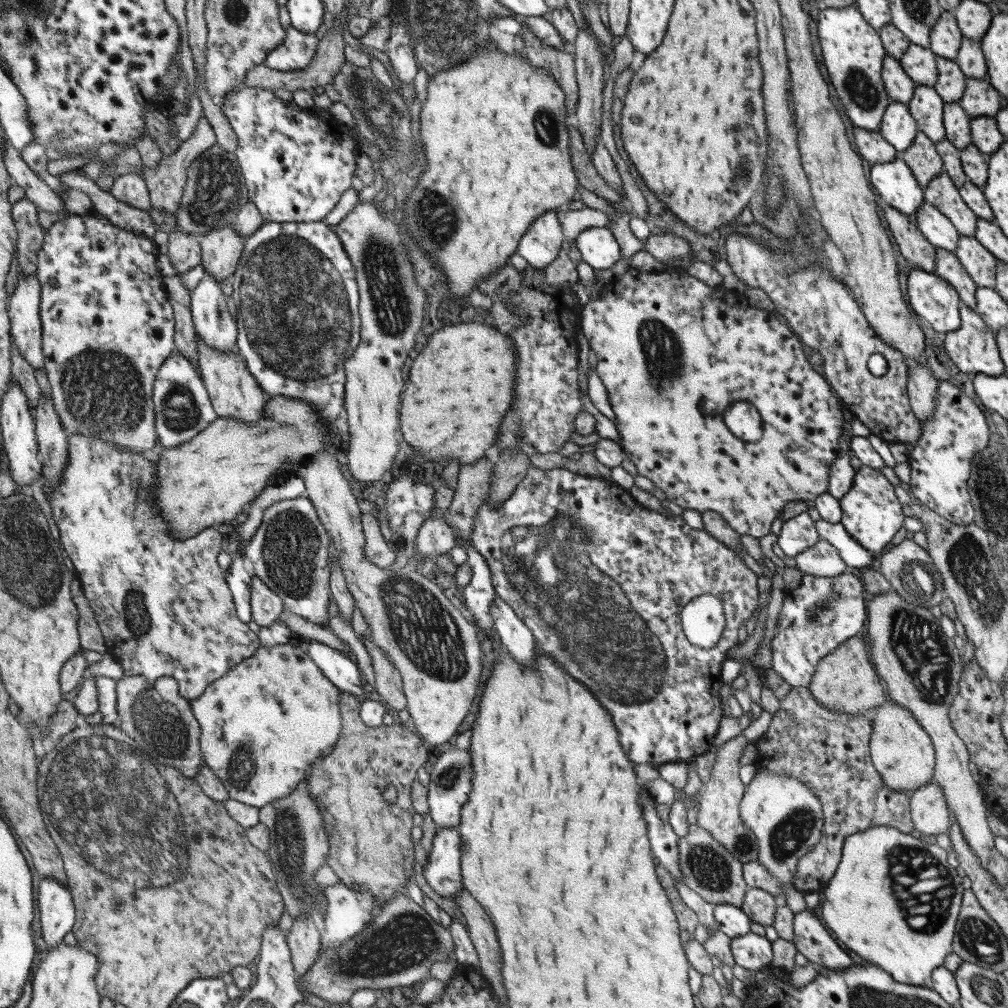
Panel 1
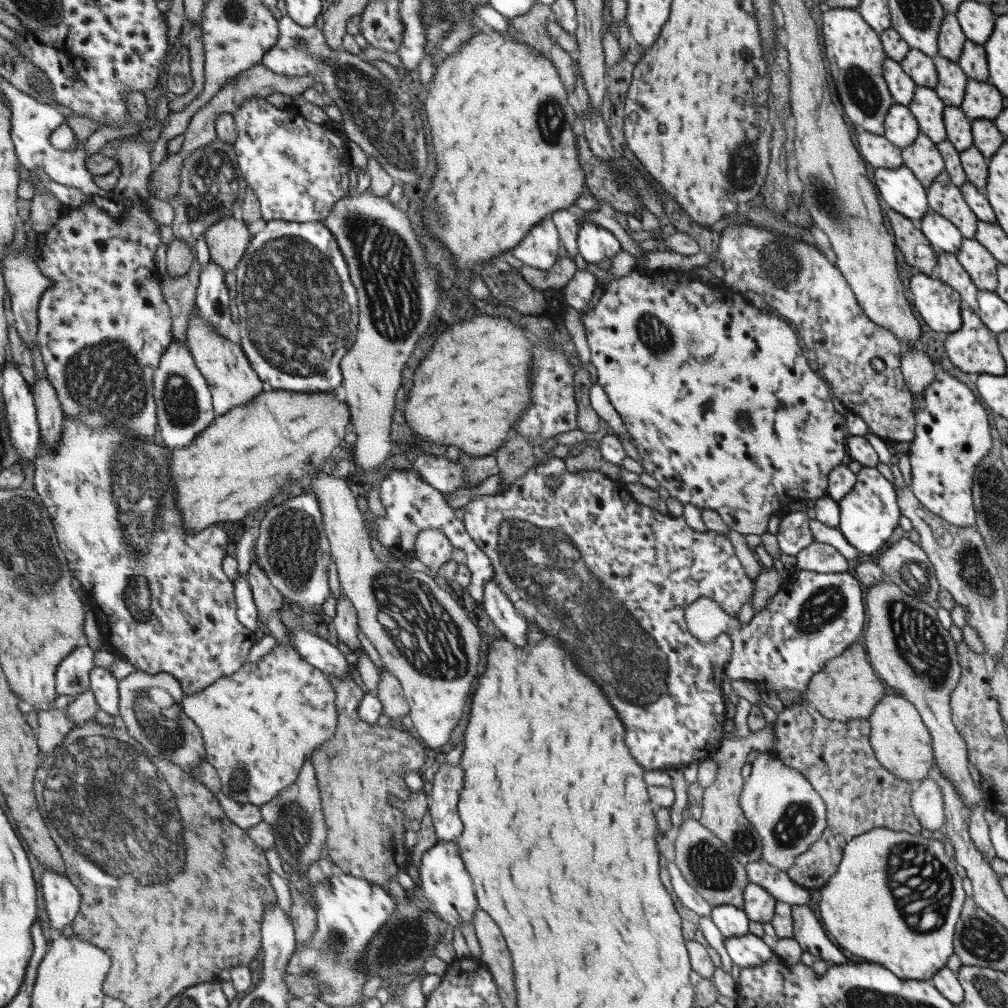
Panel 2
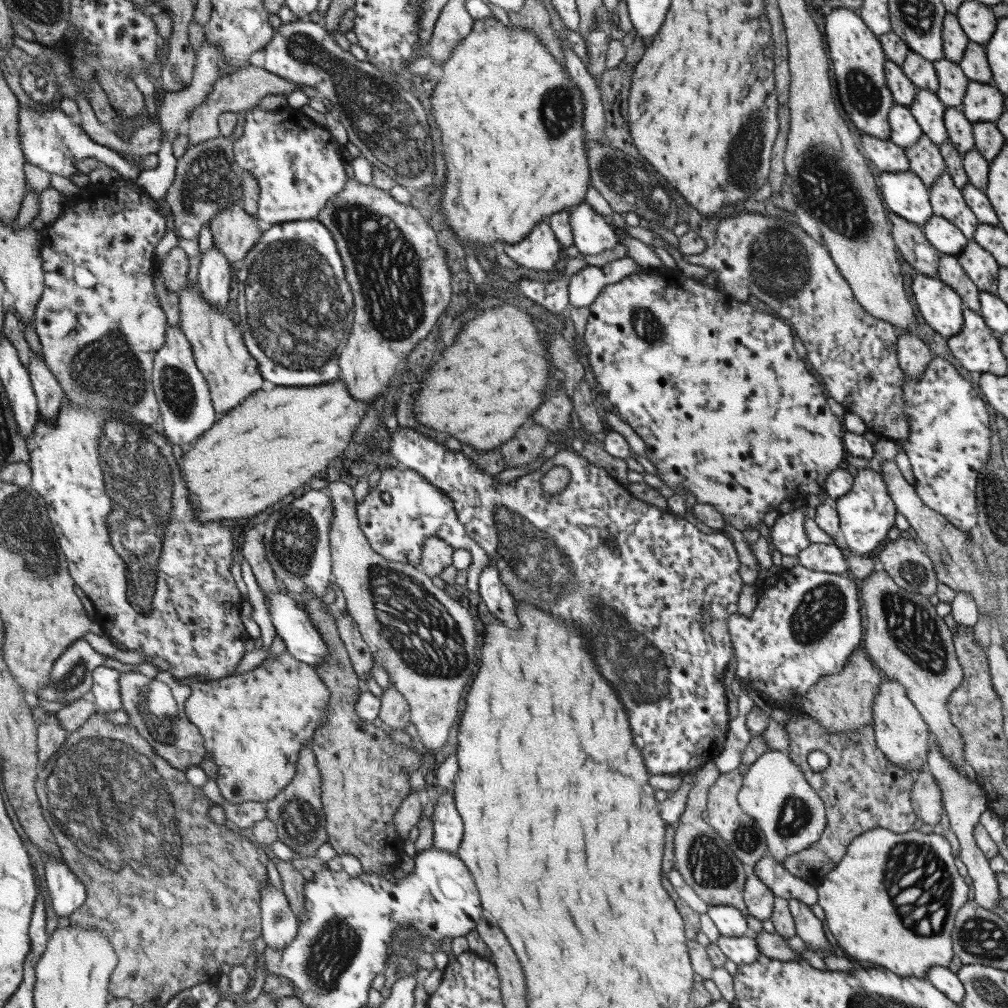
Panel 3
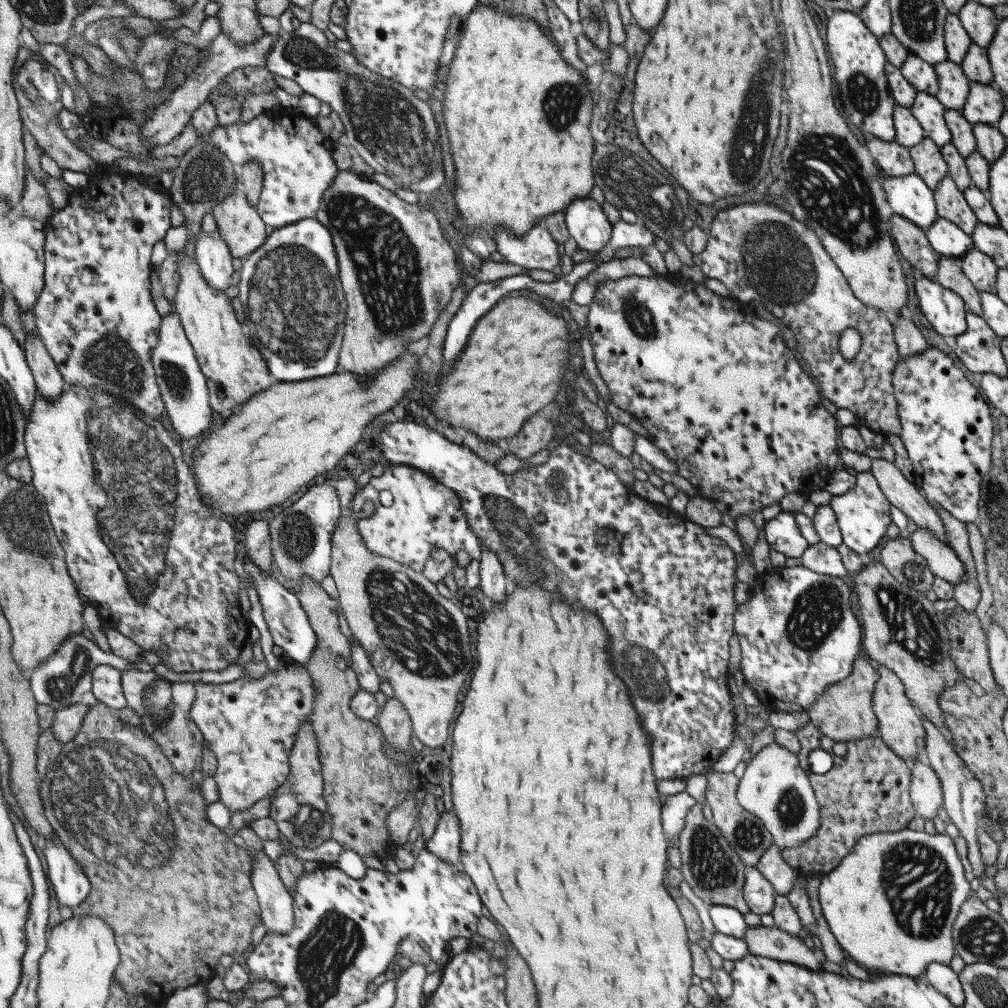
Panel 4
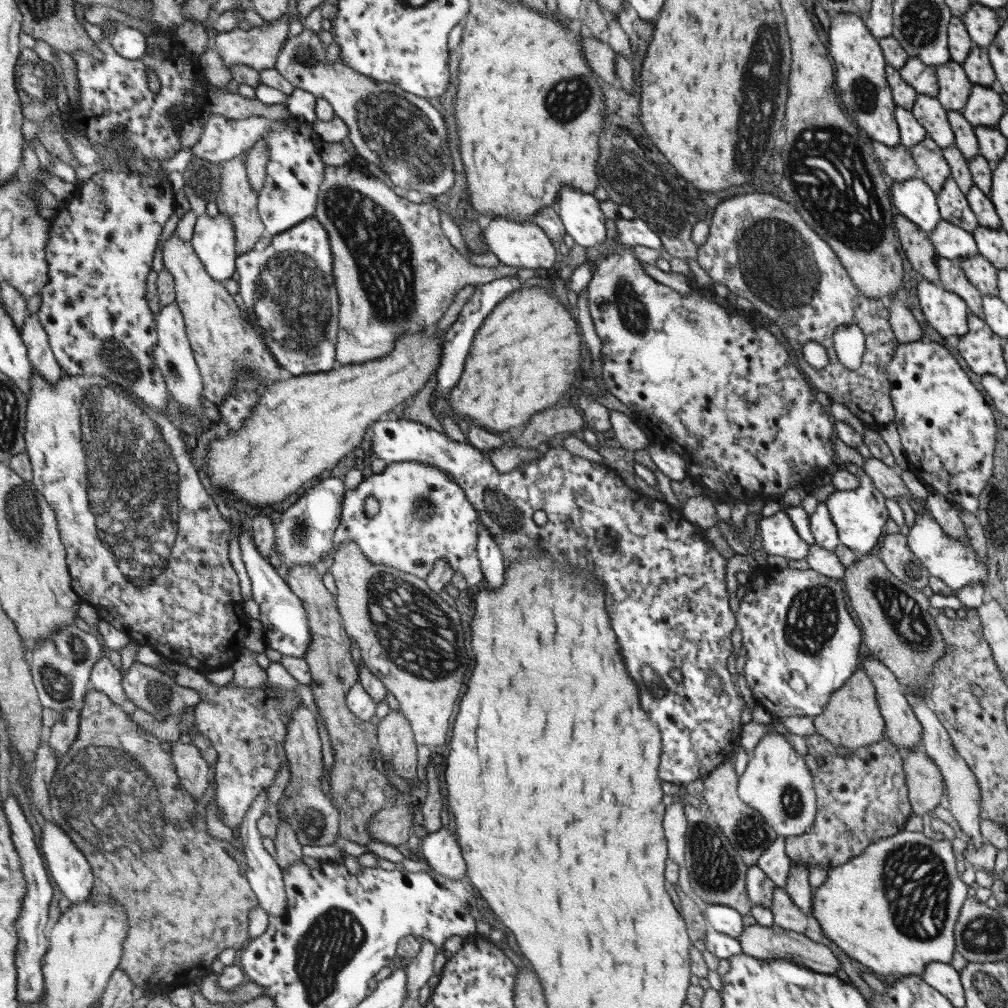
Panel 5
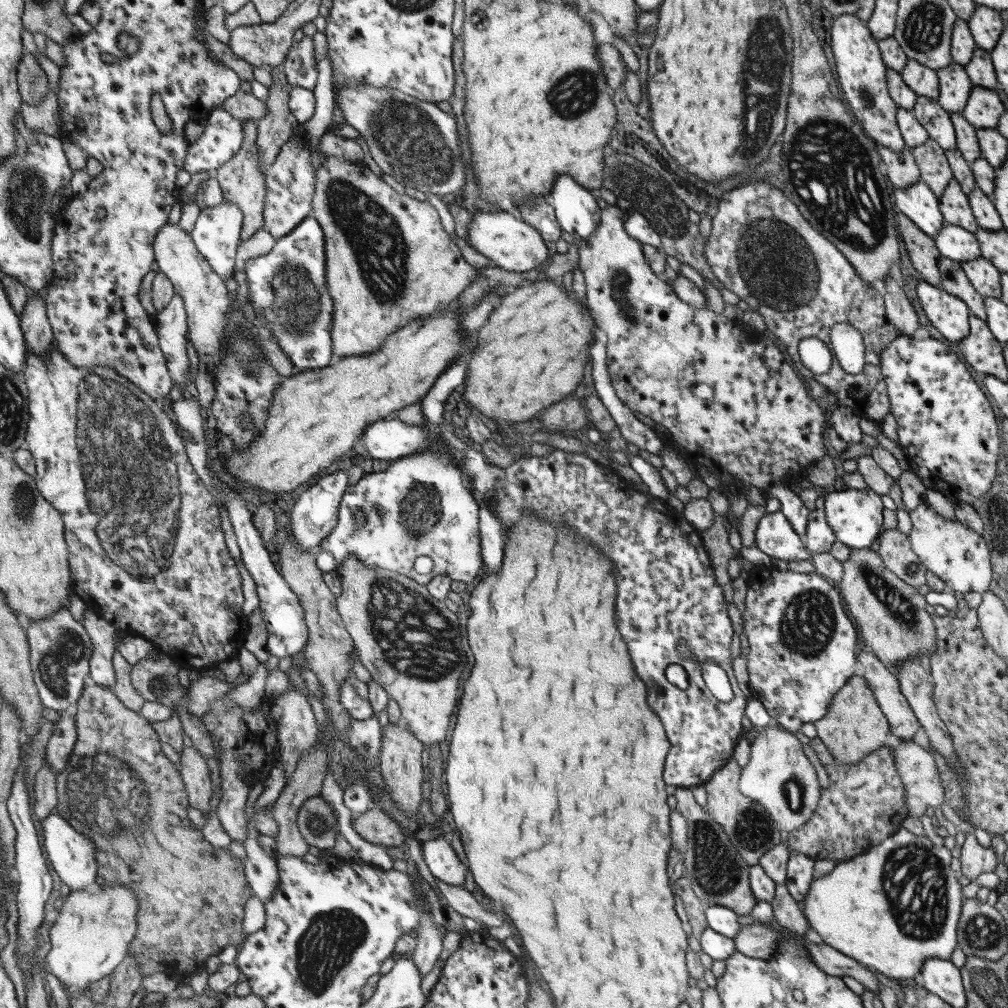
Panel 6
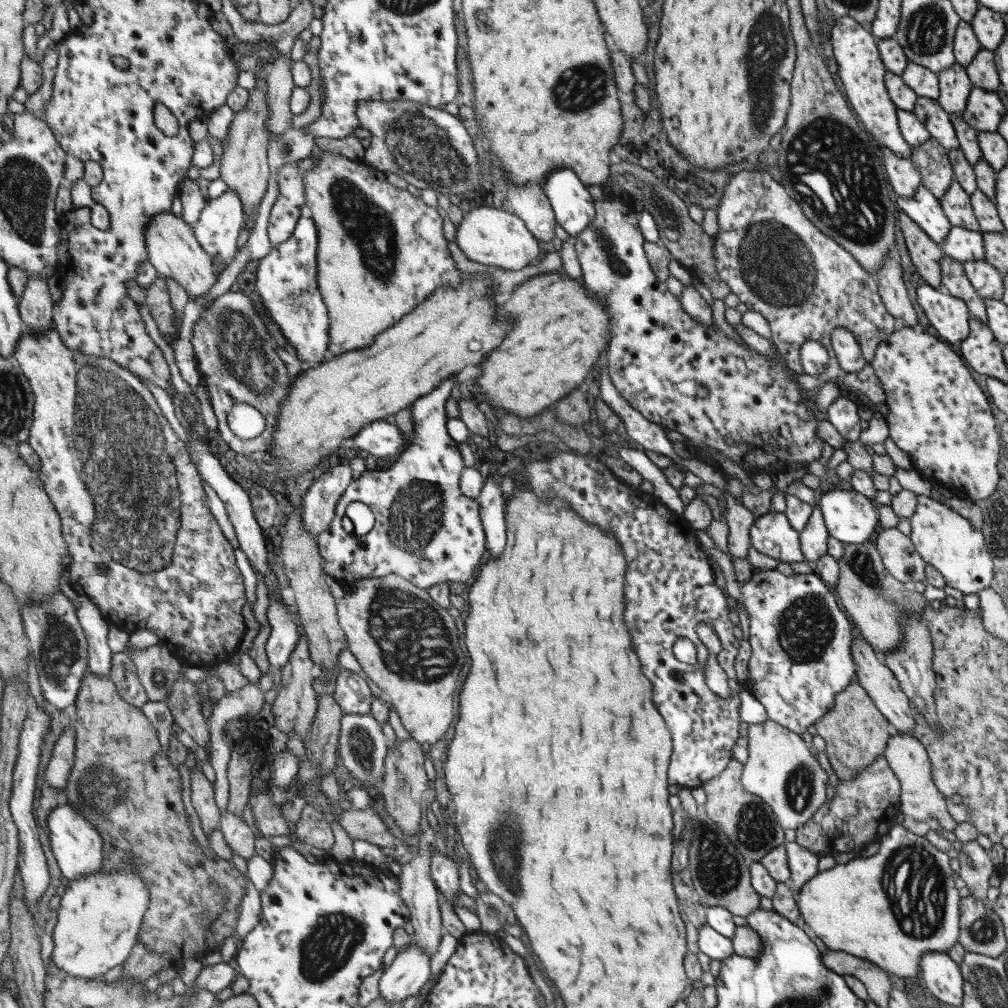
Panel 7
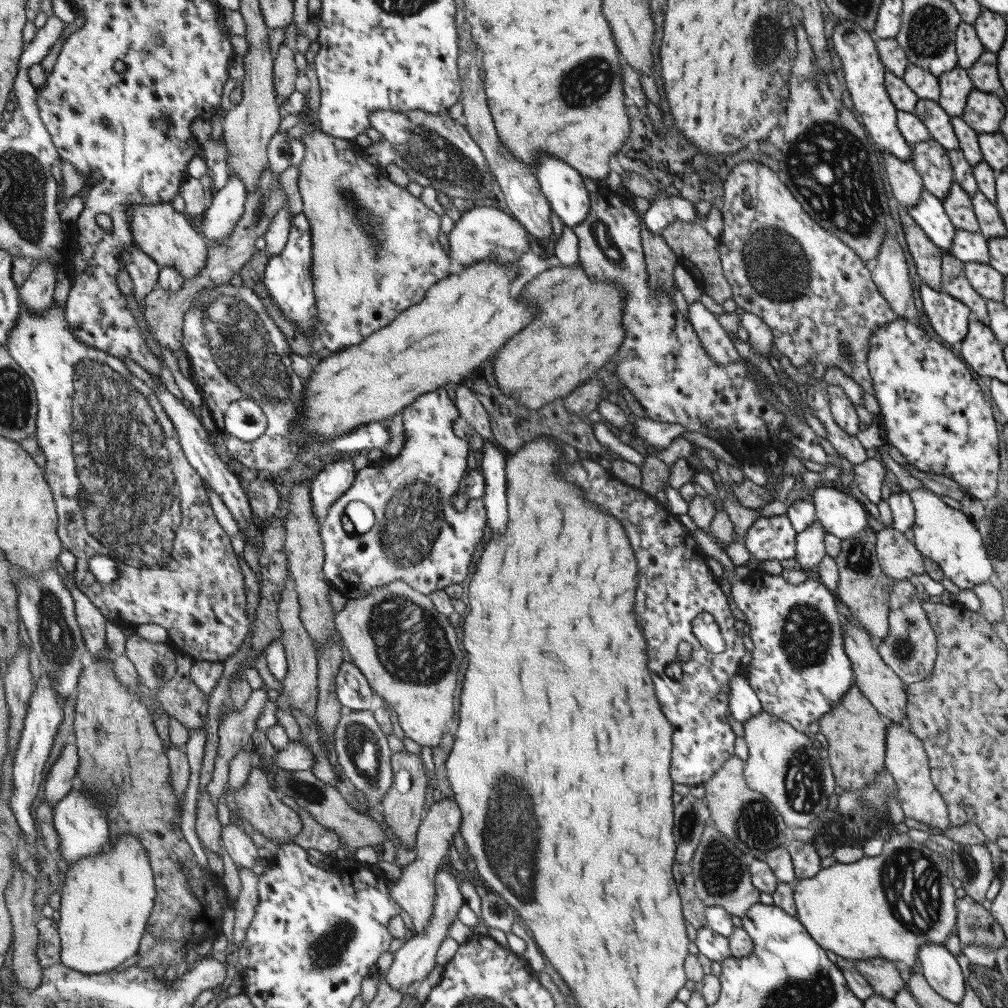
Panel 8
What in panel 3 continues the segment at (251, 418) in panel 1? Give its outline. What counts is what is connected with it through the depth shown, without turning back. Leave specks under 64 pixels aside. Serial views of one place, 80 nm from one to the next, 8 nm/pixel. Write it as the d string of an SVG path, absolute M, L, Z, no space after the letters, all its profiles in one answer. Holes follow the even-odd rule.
M189 285L180 292L181 324L180 327L192 343L197 366L208 379L212 400L217 413L231 413L251 394L261 391L265 378L261 375L258 360L246 345L244 331L233 322L229 312L213 306L203 294L201 285Z

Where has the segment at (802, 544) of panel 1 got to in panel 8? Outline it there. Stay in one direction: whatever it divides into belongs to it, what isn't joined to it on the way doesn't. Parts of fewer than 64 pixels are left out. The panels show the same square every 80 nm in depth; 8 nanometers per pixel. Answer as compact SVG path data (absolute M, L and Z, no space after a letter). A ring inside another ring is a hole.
M784 514L768 518L759 516L745 530L745 550L757 562L795 558L795 535Z

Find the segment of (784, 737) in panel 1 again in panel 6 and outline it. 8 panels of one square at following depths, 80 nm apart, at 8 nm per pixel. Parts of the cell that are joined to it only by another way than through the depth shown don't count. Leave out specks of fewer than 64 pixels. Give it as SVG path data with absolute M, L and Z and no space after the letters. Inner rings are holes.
M810 738L808 745L813 749L828 774L829 786L827 789L820 789L816 809L805 824L788 833L788 839L785 842L787 848L791 847L797 854L803 854L814 861L829 859L840 863L864 854L869 847L879 844L900 826L901 821L907 816L907 807L904 788L895 770L891 747L883 745L856 764L837 764L820 738Z

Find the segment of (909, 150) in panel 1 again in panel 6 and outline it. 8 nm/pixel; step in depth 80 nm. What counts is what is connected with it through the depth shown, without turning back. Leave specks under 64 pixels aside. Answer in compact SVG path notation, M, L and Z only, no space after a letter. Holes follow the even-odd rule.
M929 138L919 146L909 149L919 171L919 180L924 182L936 197L941 196L947 183L953 178L944 150Z

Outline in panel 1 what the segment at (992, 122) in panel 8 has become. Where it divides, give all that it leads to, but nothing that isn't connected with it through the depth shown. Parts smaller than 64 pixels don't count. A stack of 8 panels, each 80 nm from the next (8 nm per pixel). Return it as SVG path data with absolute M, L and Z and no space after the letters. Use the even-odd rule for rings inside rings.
M966 77L962 97L957 103L970 119L993 117L1000 109L999 95L987 79Z

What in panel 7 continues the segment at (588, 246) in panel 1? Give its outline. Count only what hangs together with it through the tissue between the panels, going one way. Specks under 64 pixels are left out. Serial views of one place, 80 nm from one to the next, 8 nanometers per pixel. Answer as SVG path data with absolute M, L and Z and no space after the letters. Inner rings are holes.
M553 170L545 176L542 190L552 208L556 223L575 237L594 215L594 200L586 186L569 170Z

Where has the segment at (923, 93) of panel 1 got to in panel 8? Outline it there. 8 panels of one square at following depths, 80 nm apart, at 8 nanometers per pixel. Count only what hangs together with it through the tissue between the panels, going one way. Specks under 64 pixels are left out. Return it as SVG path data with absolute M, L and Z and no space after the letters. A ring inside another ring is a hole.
M919 98L912 113L926 126L930 137L945 150L958 149L958 140L953 132L950 116L936 101Z

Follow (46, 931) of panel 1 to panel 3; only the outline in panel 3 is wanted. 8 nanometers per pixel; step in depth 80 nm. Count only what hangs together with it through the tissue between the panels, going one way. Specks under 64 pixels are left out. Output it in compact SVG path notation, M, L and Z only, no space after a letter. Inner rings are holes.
M49 858L45 864L45 884L49 900L53 903L59 918L69 919L73 912L86 902L87 888L67 866L64 858Z

